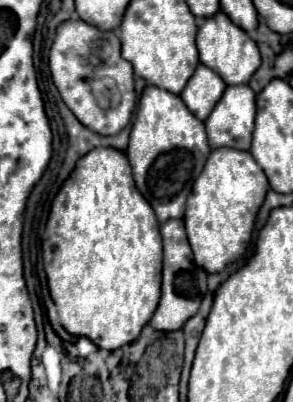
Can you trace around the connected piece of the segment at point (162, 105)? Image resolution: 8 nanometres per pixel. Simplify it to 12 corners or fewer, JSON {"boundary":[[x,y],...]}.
{"boundary":[[147,85],[125,151],[159,223],[179,219],[209,143]]}

